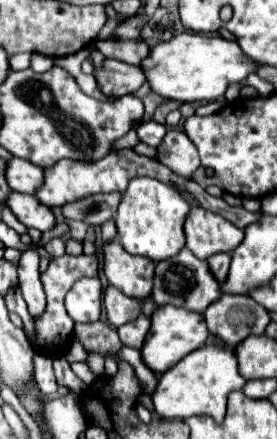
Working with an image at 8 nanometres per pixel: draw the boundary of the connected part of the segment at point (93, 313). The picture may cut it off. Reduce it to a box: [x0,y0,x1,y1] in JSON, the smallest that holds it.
[66,278,102,322]

